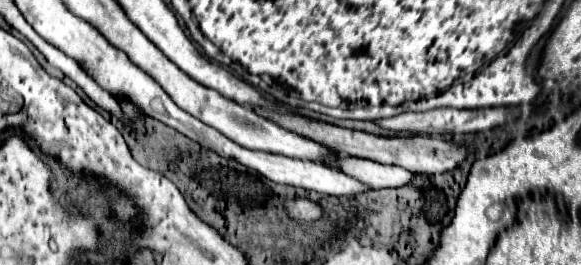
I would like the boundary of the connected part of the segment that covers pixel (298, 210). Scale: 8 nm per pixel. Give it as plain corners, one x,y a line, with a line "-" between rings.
305,198
303,200
289,200
285,204
285,210
291,218
295,218
297,222
303,222
303,224
311,224
323,216
323,210

